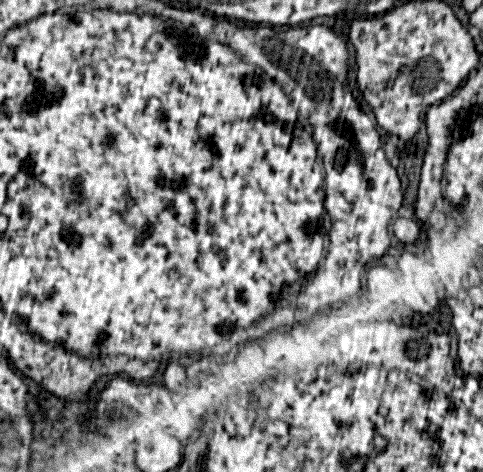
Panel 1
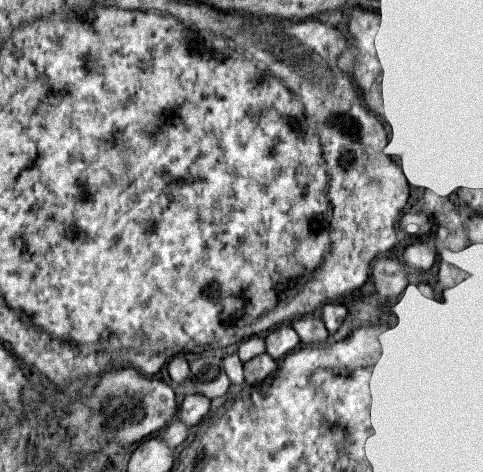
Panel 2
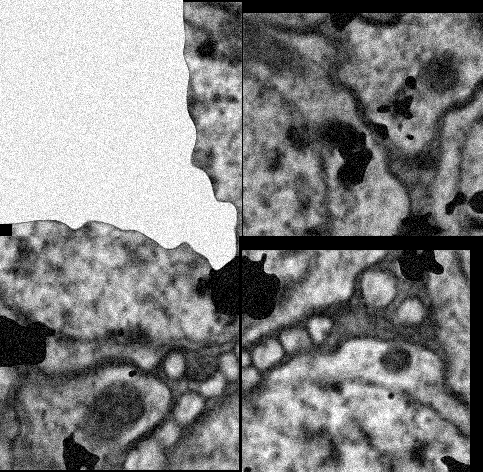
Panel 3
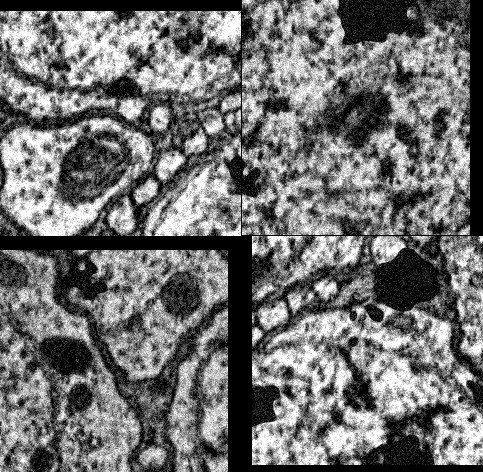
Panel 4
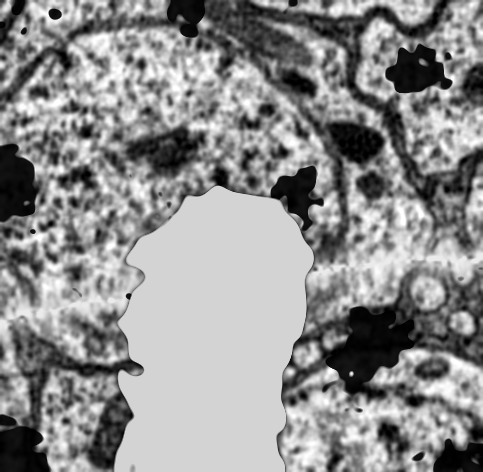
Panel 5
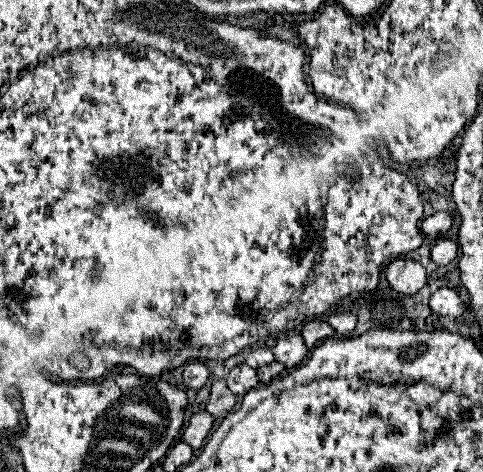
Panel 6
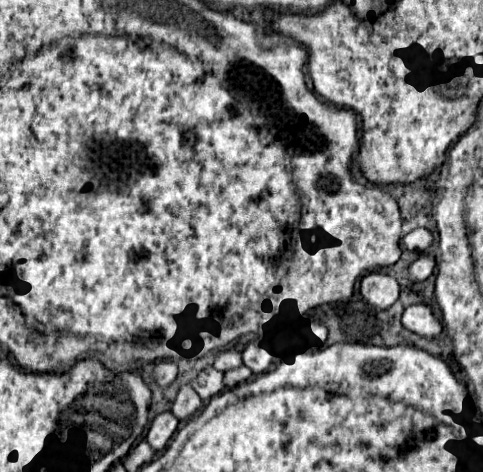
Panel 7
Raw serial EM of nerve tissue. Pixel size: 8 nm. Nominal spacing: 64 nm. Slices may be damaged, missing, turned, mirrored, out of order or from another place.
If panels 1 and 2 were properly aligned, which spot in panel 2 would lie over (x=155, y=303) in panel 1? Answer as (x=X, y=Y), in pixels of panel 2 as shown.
(x=161, y=299)

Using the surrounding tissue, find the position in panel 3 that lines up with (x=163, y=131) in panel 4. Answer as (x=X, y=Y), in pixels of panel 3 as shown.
(x=179, y=376)

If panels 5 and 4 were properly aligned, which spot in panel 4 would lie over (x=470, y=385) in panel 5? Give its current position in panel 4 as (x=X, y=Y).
(x=436, y=338)

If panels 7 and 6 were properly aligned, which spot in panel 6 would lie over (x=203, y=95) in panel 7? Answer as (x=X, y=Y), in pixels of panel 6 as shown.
(x=203, y=102)

